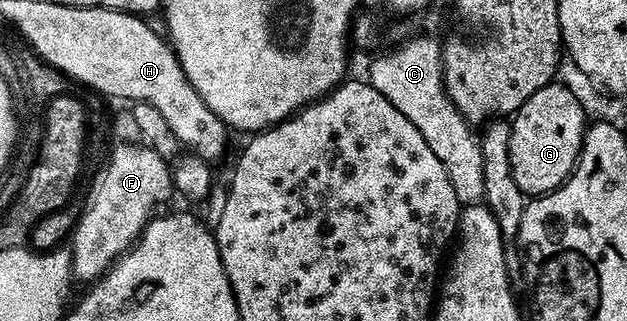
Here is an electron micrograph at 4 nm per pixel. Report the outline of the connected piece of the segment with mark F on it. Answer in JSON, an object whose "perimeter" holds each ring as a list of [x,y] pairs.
{"perimeter":[[[119,143],[110,152],[109,158],[94,173],[95,180],[91,183],[91,192],[87,195],[87,207],[82,208],[79,224],[69,239],[71,253],[71,274],[83,285],[90,285],[104,275],[112,263],[125,251],[131,249],[131,244],[143,234],[147,224],[156,214],[155,206],[166,201],[173,195],[172,168],[168,160],[163,159],[148,145],[139,143]]]}

